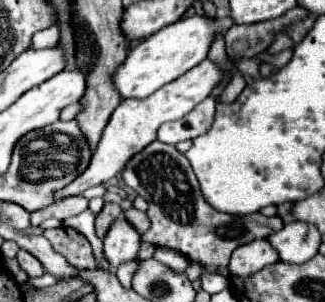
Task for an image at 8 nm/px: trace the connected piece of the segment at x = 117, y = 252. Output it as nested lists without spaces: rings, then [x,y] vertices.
[[[116,220],[104,238],[104,258],[112,268],[118,268],[124,262],[132,262],[138,256],[140,234],[124,220]]]

